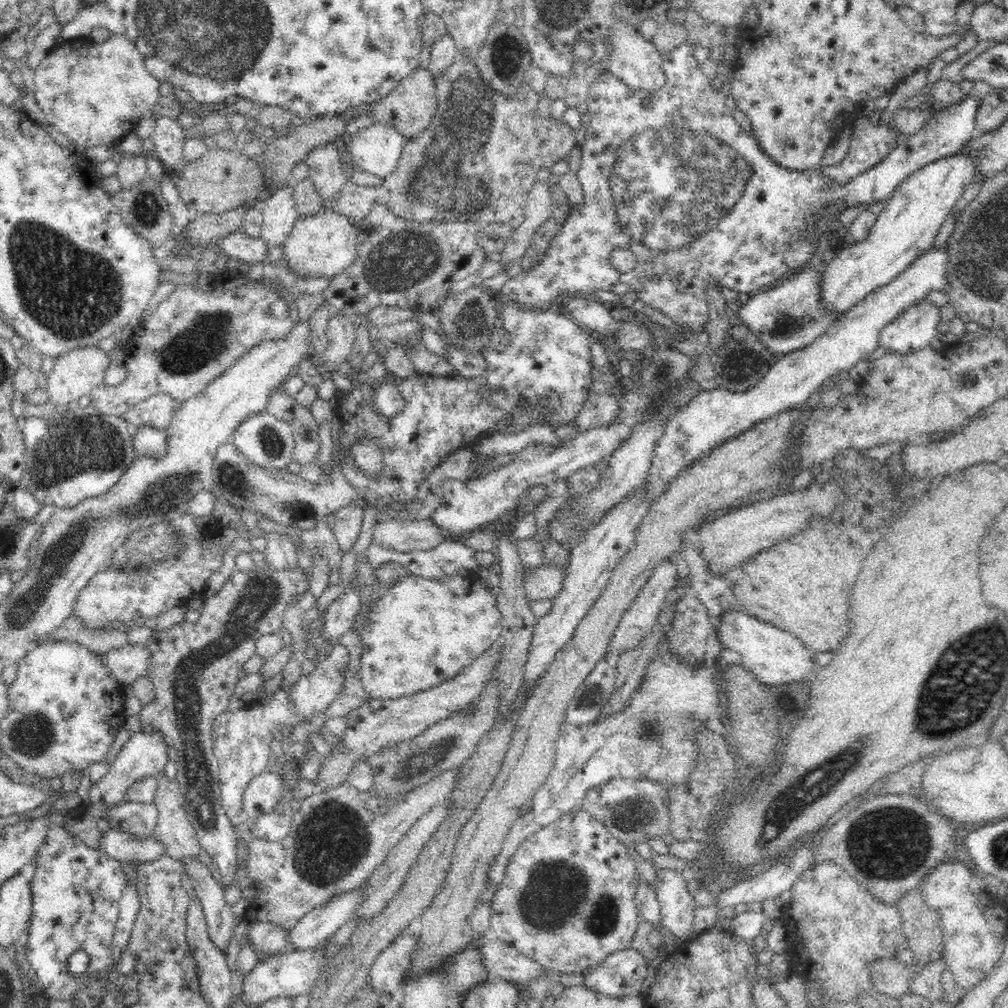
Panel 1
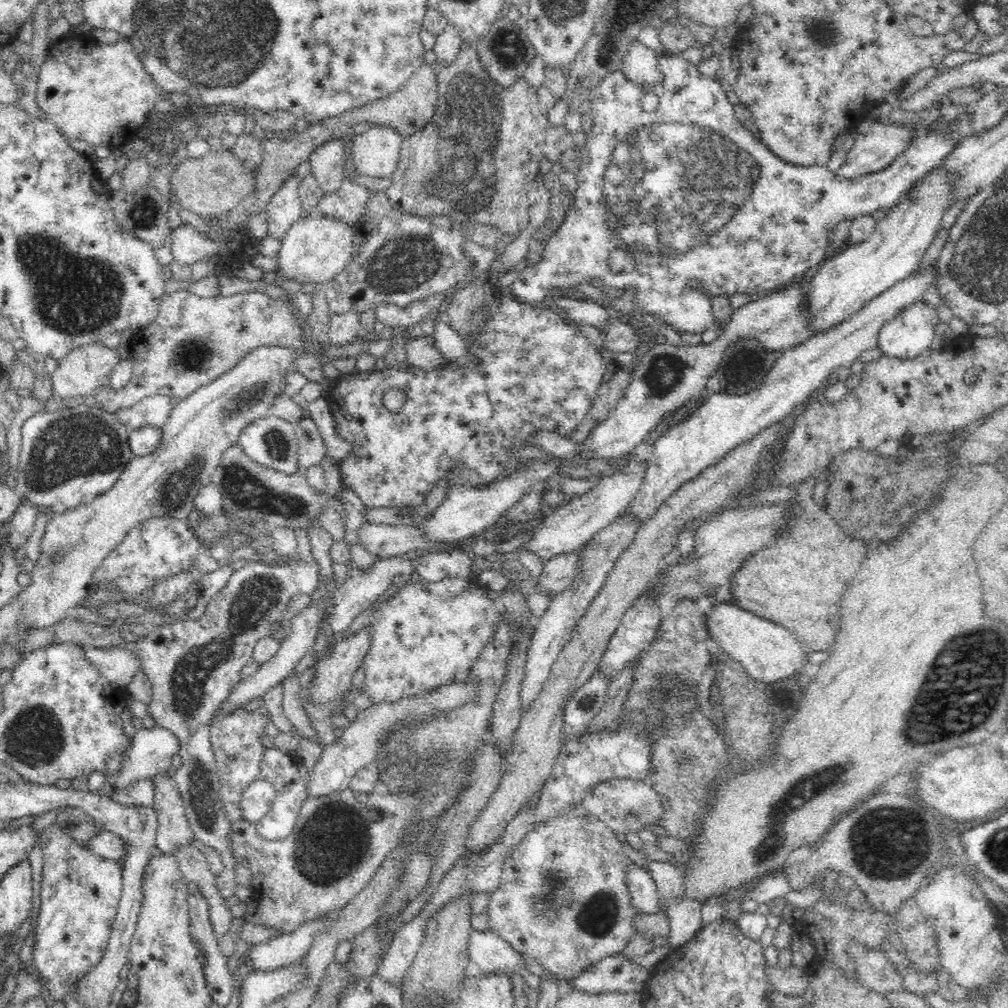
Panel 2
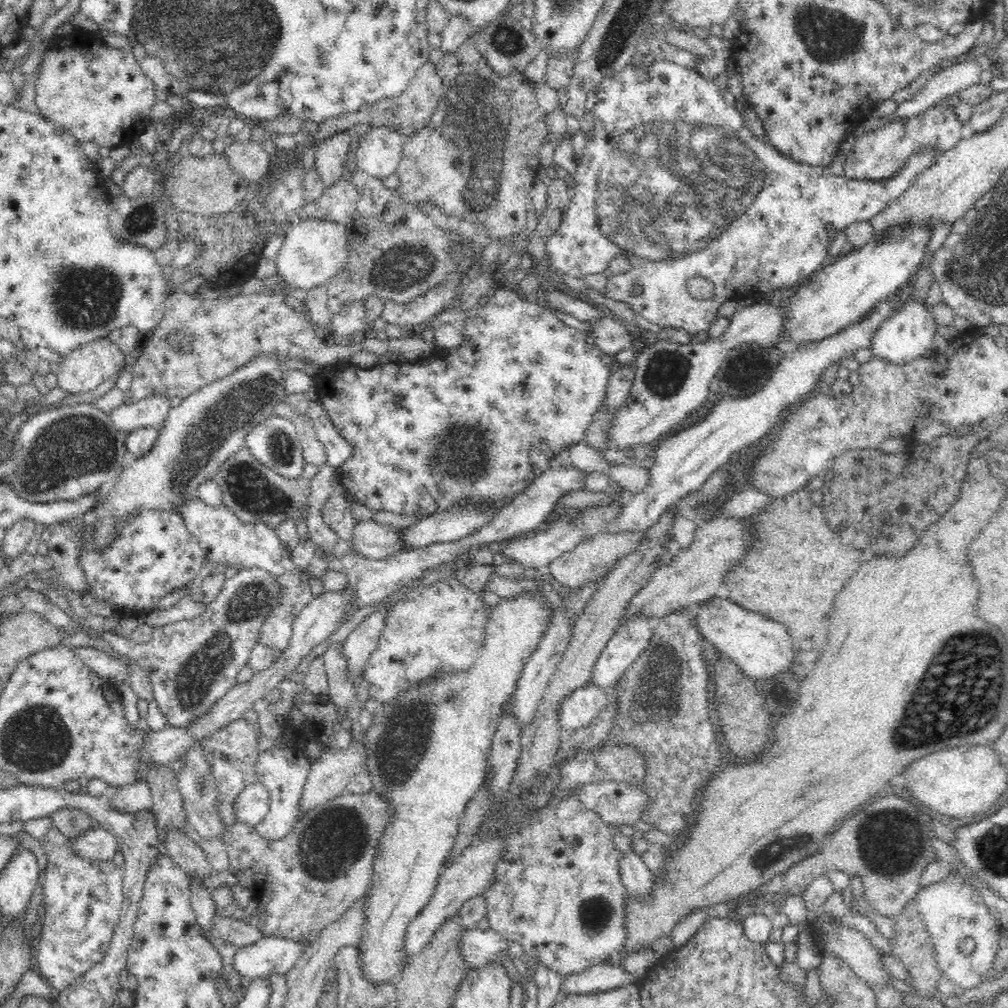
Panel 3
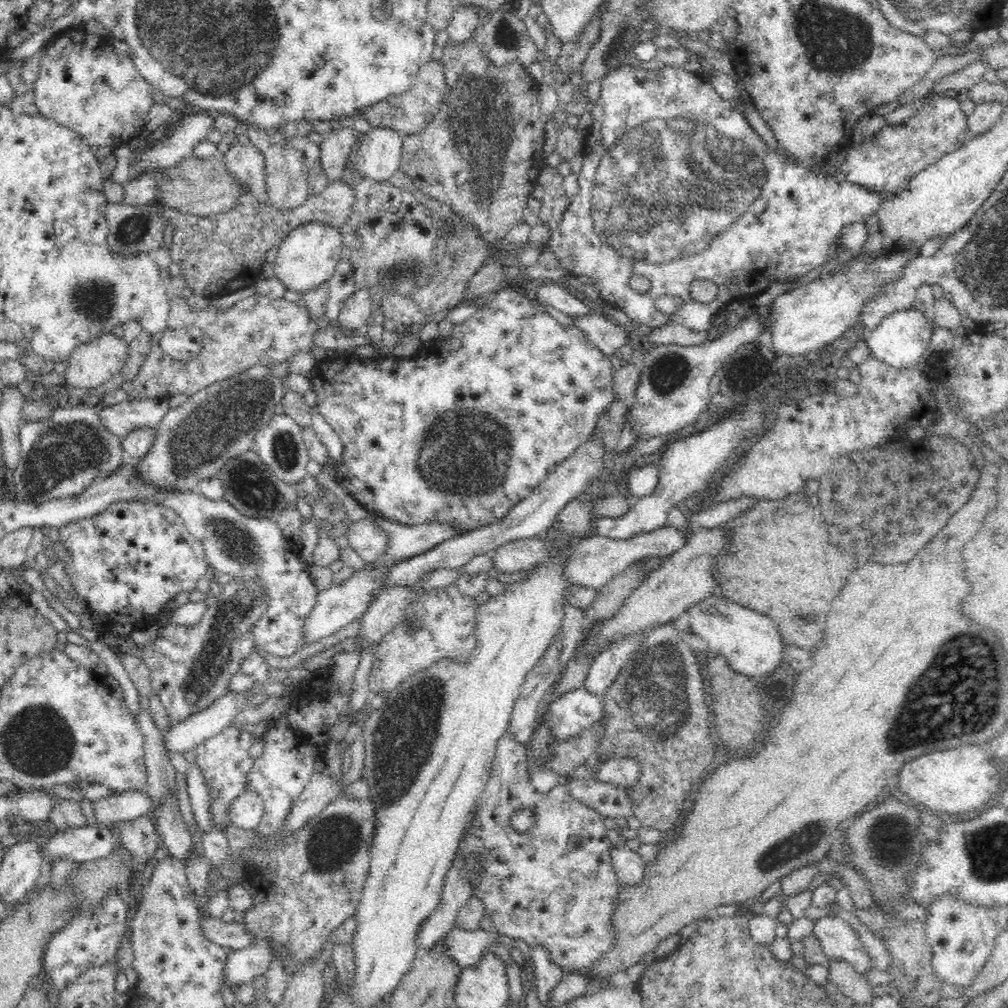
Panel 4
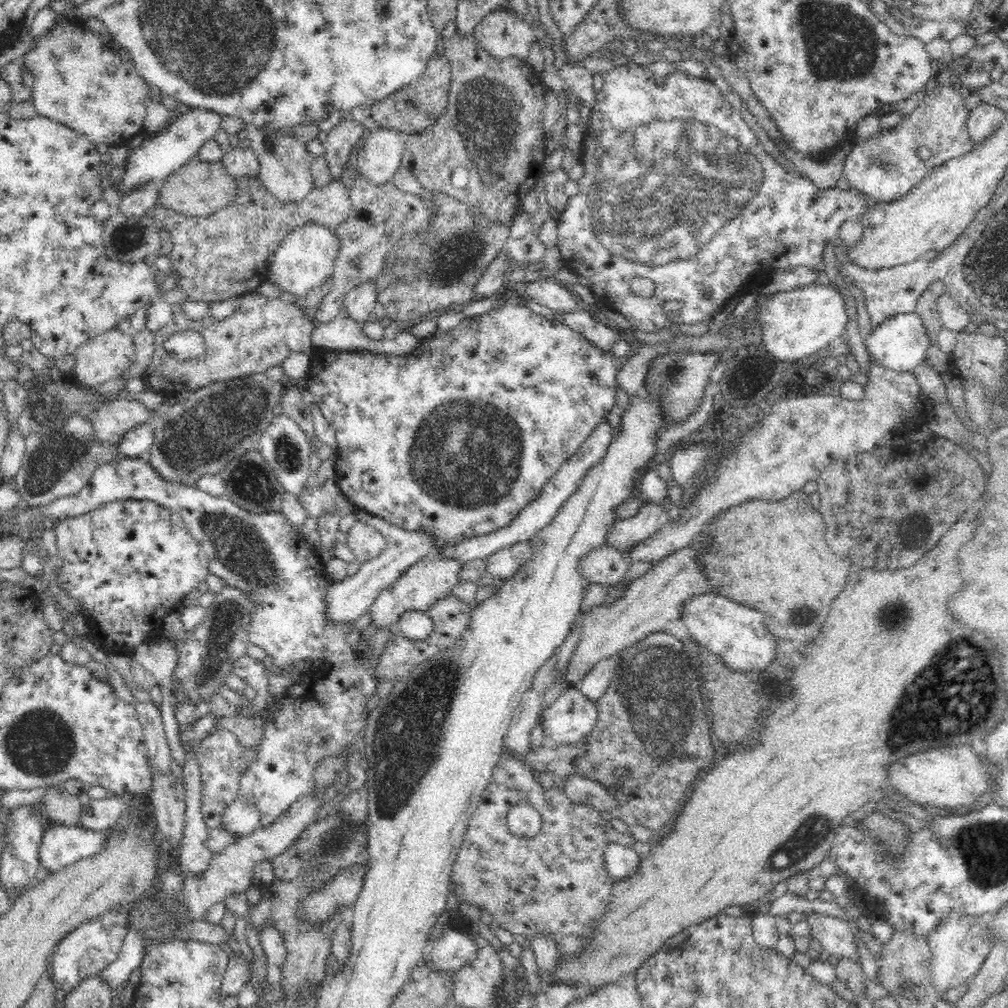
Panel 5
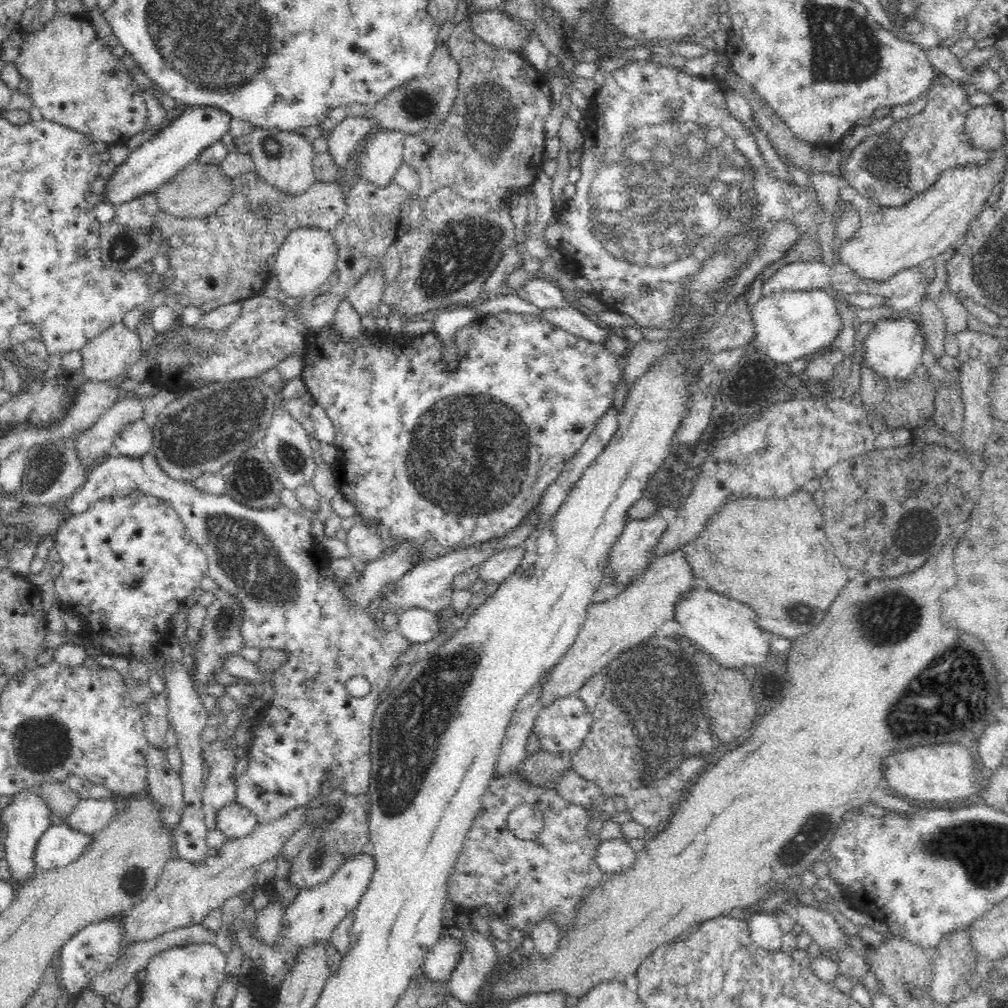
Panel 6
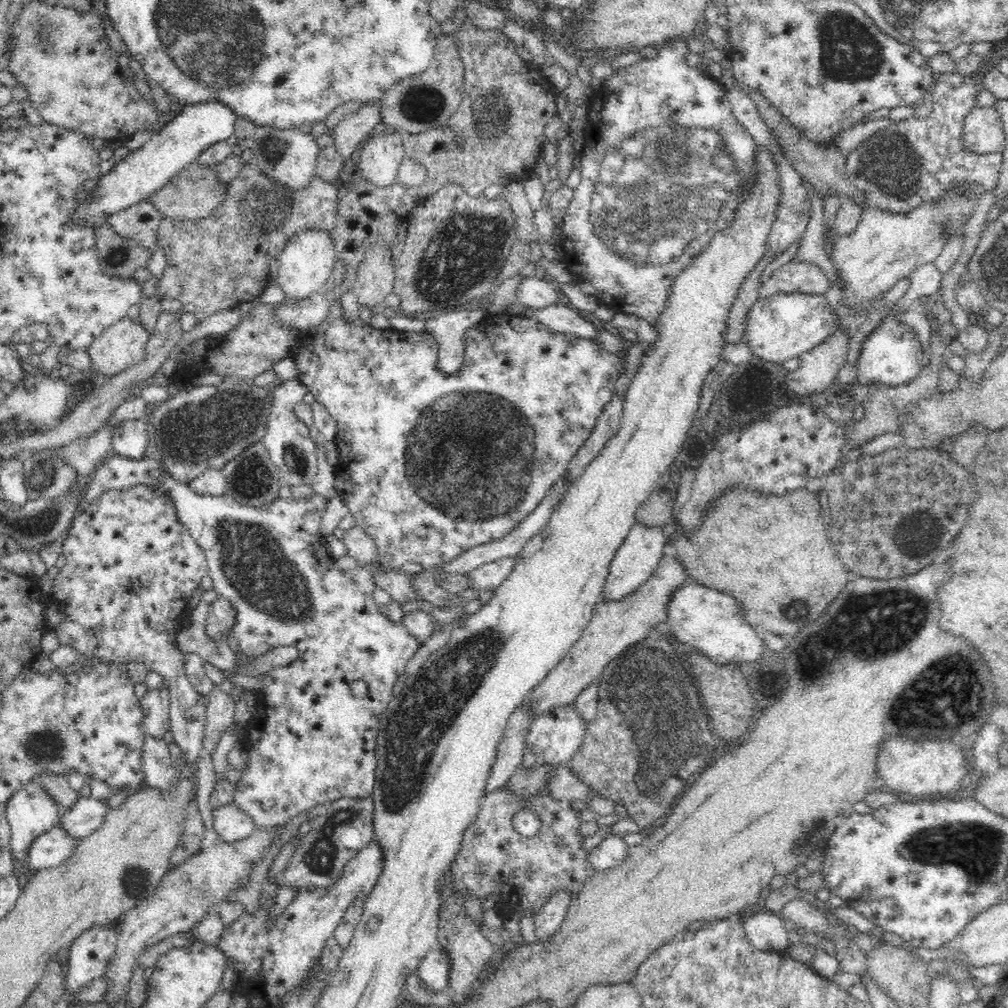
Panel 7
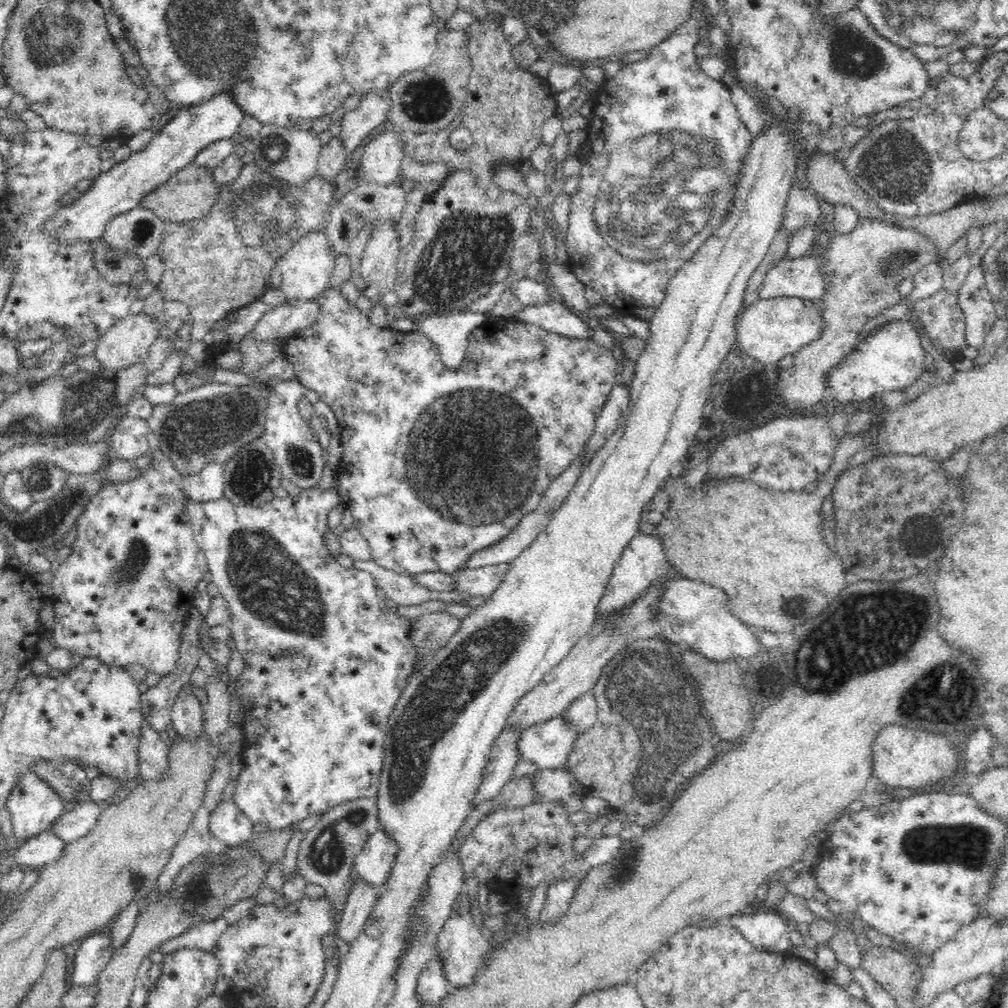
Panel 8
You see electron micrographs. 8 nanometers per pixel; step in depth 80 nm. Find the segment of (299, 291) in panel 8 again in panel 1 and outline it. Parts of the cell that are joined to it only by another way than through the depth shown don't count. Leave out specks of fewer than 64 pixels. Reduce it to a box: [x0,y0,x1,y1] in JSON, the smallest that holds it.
[282,208,360,279]

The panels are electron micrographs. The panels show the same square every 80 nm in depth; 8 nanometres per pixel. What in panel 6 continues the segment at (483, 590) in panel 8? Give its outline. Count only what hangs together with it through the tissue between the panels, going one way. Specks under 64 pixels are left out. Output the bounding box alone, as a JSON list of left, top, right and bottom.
[479,547,525,584]

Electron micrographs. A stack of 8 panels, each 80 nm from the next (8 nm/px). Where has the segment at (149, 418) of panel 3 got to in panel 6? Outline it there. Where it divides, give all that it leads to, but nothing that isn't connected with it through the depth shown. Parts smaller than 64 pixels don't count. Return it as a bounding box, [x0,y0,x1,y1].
[76,394,144,471]

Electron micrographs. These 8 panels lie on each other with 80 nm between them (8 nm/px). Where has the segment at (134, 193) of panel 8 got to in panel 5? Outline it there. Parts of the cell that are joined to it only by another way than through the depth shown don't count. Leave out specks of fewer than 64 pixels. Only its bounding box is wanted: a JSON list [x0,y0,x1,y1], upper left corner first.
[119,108,223,195]

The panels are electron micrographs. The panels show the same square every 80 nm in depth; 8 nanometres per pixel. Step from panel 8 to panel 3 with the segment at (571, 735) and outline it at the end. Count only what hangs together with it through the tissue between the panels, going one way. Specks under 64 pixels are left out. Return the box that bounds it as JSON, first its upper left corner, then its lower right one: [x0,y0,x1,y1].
[558,681,609,730]

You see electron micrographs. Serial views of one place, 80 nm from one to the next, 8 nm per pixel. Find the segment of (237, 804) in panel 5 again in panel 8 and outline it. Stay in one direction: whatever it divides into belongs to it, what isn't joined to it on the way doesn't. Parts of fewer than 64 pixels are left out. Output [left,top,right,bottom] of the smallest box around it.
[209,800,254,848]

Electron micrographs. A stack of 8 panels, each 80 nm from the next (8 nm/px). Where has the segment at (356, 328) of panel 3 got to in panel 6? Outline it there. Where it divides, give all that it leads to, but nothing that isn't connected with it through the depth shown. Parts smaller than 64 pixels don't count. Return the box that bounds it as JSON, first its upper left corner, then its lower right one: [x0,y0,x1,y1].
[348,262,386,317]

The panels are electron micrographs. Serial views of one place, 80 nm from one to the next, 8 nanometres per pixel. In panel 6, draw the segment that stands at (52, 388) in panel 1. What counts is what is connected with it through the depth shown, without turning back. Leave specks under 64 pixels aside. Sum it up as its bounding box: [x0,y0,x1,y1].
[80,323,144,382]

